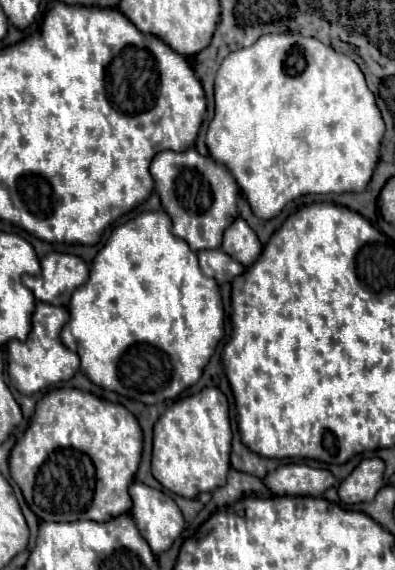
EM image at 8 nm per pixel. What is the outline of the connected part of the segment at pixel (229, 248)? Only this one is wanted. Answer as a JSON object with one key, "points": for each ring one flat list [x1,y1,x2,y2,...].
{"points":[[236,218,236,222,232,222,232,226,228,226,228,230,224,232,222,250,232,260,248,268,260,256,262,244,250,226,242,218]]}

